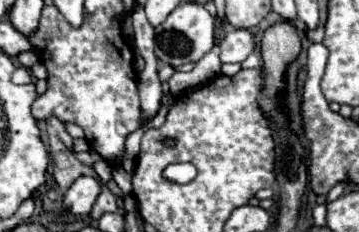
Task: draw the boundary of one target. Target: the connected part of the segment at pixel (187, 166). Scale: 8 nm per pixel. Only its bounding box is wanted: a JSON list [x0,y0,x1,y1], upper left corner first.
[163,163,197,184]

